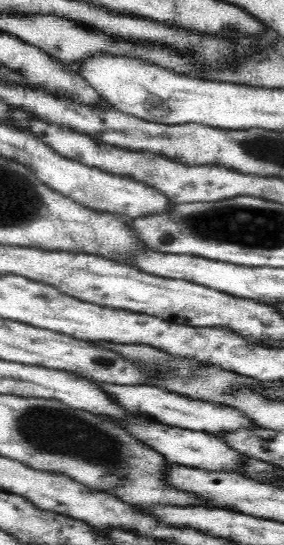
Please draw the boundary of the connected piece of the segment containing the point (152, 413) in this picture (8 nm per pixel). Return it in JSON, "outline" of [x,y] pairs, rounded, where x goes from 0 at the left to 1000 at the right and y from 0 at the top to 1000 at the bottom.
{"outline":[[[345,705],[384,719],[451,756],[468,756],[511,767],[549,771],[570,778],[627,783],[683,793],[722,793],[743,798],[842,791],[845,787],[898,787],[905,778],[845,756],[835,749],[810,749],[778,741],[690,734],[595,717],[553,706],[408,708],[387,705]]]}

